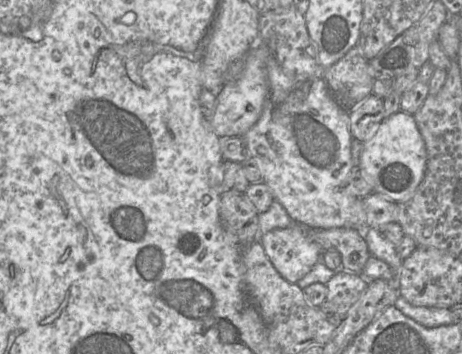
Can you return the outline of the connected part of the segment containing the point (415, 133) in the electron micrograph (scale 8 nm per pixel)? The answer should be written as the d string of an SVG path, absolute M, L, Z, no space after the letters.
M398 111L384 118L372 138L363 143L360 169L371 178L373 192L399 203L409 199L423 180L427 151L413 115Z

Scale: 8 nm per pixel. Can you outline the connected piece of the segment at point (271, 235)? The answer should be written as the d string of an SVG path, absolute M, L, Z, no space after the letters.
M297 223L265 233L260 243L277 272L290 283L305 277L322 260L324 252L310 238L307 228Z

